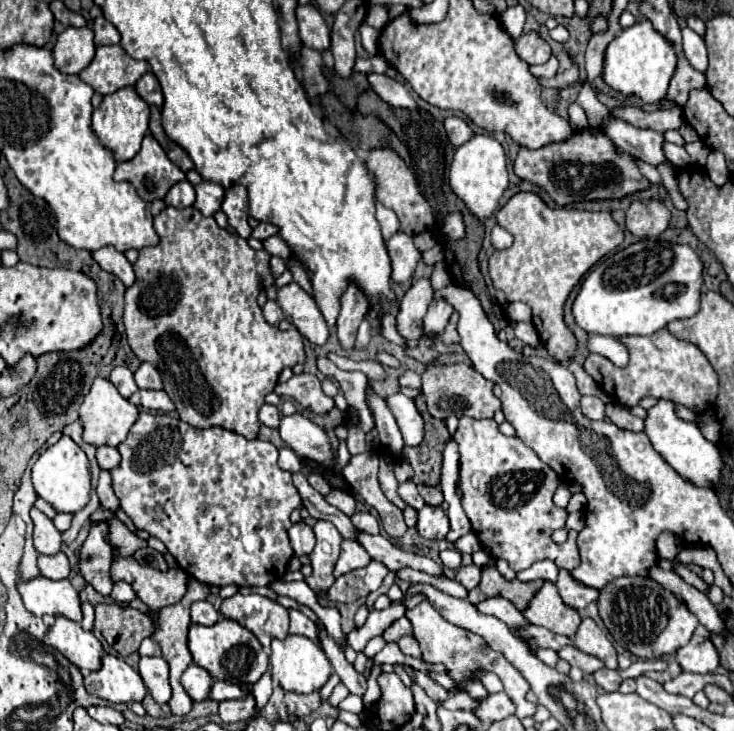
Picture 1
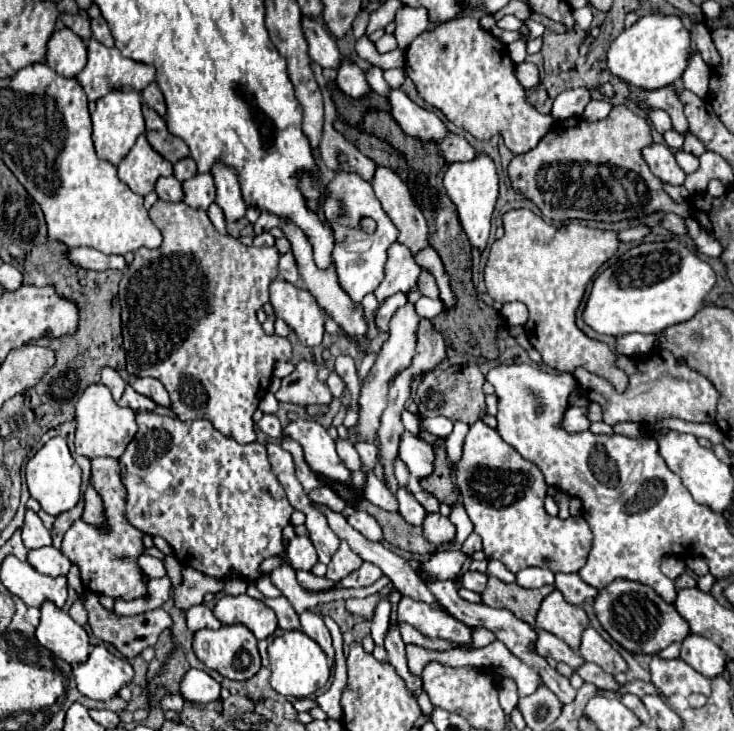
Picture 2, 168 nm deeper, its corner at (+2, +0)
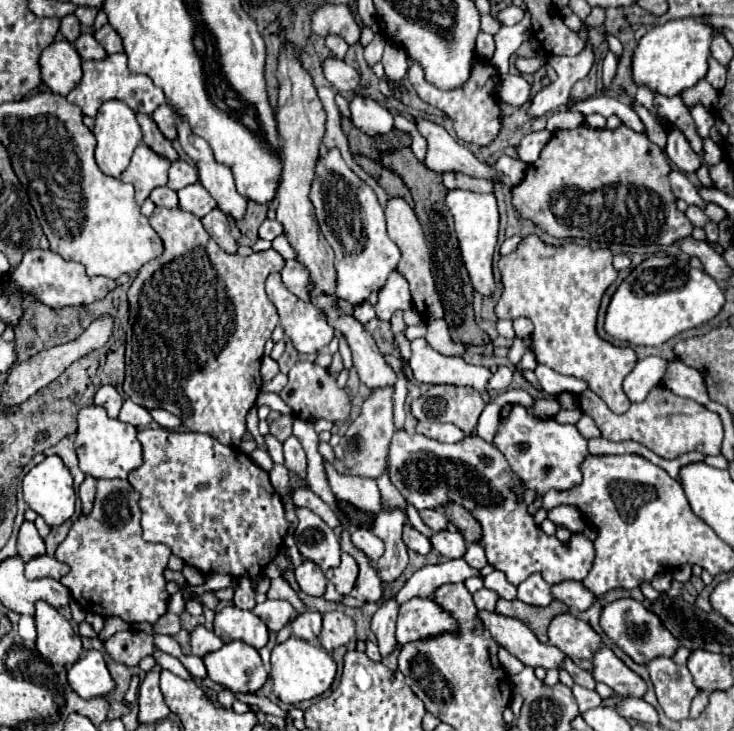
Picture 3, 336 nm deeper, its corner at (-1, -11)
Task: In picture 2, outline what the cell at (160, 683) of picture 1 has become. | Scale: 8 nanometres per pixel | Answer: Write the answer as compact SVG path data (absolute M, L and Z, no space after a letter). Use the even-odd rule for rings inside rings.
M167 694L163 700L161 700L161 710L173 710L173 712L181 712L183 708L183 698L179 694Z

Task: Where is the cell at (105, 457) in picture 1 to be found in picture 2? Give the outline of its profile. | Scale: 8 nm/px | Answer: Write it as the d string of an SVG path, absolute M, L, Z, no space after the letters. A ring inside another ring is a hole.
M93 458L91 460L91 484L103 498L103 514L105 526L93 526L83 520L73 522L73 526L65 532L61 542L61 552L79 568L81 582L85 590L93 594L105 594L113 600L135 600L147 594L145 574L137 564L137 558L143 554L143 532L129 524L125 516L125 500L127 488L121 482L119 462L109 458Z

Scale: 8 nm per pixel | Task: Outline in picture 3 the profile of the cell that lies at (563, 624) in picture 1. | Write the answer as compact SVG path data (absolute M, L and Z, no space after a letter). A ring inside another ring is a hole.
M560 613L548 627L548 643L556 645L578 667L590 669L592 655L602 645L600 635L572 613Z

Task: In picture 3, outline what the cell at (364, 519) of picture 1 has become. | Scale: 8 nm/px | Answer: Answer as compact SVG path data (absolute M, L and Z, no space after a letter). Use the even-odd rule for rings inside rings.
M356 527L352 529L352 543L364 551L372 561L378 561L384 553L384 543L366 527Z

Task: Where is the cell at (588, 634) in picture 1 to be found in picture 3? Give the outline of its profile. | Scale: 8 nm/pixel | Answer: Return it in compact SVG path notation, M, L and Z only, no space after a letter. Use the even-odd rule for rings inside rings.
M600 647L594 653L592 677L600 683L606 683L614 693L628 697L642 697L646 693L646 683L640 675L628 669L608 647Z

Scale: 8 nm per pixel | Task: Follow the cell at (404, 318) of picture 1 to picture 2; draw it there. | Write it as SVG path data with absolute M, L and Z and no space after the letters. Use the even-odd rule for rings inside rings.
M405 304L405 308L399 308L389 324L389 340L383 344L379 358L375 362L375 366L371 368L369 376L363 380L361 384L361 392L359 392L359 422L349 428L349 442L375 442L377 438L377 428L379 428L379 418L385 410L387 404L387 392L389 392L389 384L395 380L395 376L405 370L409 366L409 360L413 360L413 348L417 344L417 324L419 324L419 316L413 308L413 304Z

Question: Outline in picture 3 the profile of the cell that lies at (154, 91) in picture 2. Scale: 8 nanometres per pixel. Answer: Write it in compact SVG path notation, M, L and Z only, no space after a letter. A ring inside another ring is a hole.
M168 103L160 105L154 113L152 113L152 119L156 121L158 129L164 133L164 137L168 137L170 141L176 139L176 117L174 117L174 111Z

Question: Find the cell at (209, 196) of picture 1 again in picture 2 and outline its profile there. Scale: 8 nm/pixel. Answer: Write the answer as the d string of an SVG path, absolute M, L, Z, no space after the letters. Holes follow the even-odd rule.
M195 174L193 178L183 182L183 192L185 192L185 198L183 198L185 204L189 204L191 208L207 210L209 204L215 200L213 176L211 174Z

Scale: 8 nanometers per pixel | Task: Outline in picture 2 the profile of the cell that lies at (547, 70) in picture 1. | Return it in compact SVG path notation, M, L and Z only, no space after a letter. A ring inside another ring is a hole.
M521 62L515 66L515 76L519 80L519 84L525 88L525 90L531 90L539 84L539 70L535 64L529 64L529 62Z

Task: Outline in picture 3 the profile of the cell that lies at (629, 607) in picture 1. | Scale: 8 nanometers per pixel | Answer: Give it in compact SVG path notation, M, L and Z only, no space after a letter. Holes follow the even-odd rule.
M632 597L608 603L600 615L600 627L628 657L632 657L640 665L656 657L672 657L680 647L678 639L660 623L660 617Z

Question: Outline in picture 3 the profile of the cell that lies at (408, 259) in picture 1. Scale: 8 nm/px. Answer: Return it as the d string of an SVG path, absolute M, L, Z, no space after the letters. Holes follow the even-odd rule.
M392 271L388 277L386 285L378 293L378 303L376 303L376 315L384 321L390 321L392 313L398 309L410 309L412 307L412 293L408 291L408 281L400 271Z

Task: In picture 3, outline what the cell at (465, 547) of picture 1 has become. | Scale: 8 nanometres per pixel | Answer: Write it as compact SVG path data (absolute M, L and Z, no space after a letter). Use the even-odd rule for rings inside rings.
M470 543L464 559L466 559L466 563L468 563L470 567L474 567L474 569L482 569L482 567L486 565L486 555L484 555L484 549L482 549L480 543Z

